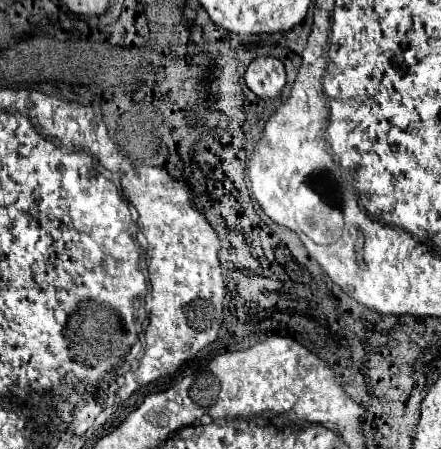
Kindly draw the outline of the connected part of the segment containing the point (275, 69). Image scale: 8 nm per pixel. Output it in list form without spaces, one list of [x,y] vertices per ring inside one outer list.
[[[258,57],[246,69],[246,85],[262,99],[276,99],[286,83],[284,65],[276,57]]]

